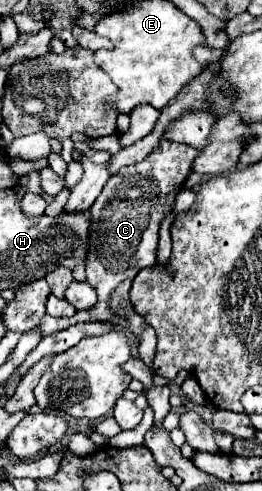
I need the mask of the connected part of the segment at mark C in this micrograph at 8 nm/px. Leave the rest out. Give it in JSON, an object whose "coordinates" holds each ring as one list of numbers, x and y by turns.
{"coordinates":[[164,140,152,156,142,160,140,164,132,164,126,168,120,168,118,174,108,180,102,194,92,204,92,228,90,228,90,248,86,256,86,282,96,288,98,302,88,312,78,312,72,318,54,318,44,316,36,328,40,328,42,336,52,336,60,330,66,330,68,326,74,326,78,322,88,320,112,320,116,326,122,326,130,332,134,332,140,338,140,358,152,366,152,358,156,352,156,332,146,320,136,314,130,302,130,286,134,276,142,268,152,268,156,264,156,250,158,250,158,226,164,220,164,216,172,210,172,202,176,198,176,192,182,190,184,180,188,178,194,158,200,154,200,150]]}

